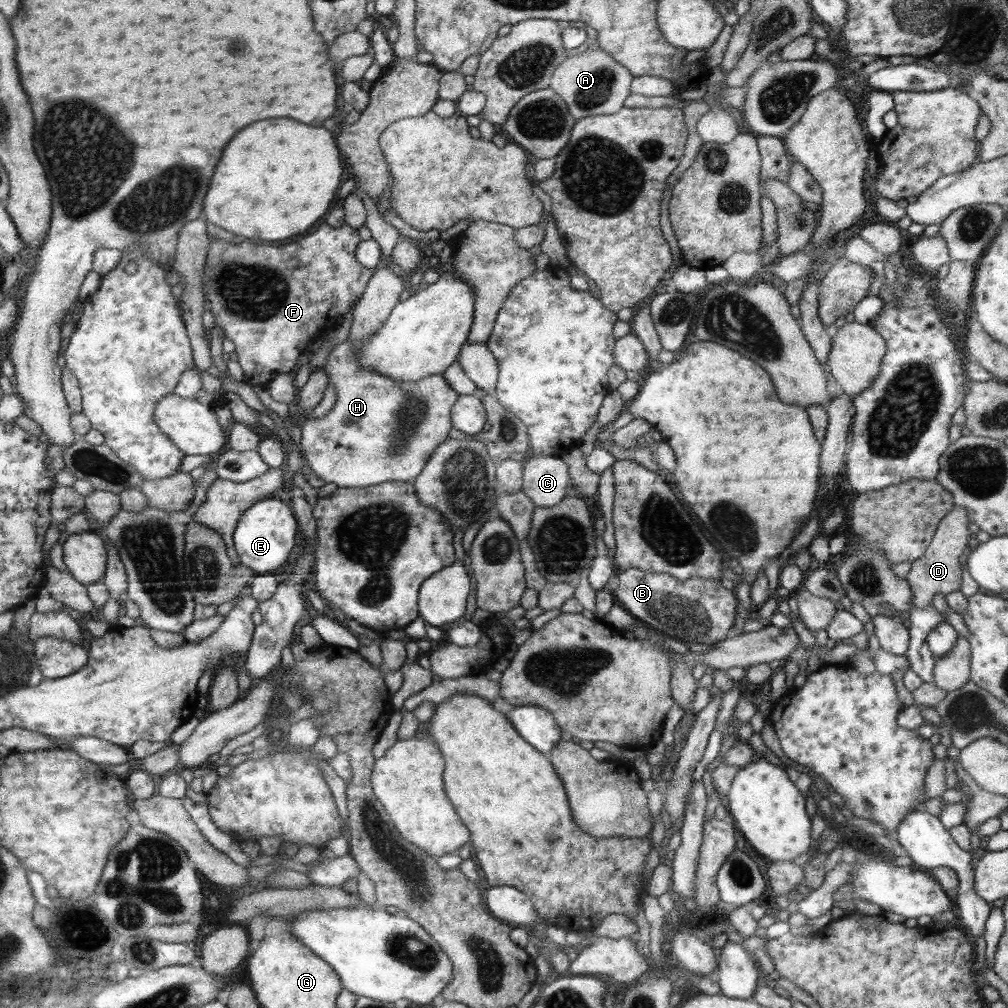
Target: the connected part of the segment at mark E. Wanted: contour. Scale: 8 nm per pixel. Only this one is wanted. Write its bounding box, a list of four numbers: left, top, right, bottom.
[234,491,298,574]

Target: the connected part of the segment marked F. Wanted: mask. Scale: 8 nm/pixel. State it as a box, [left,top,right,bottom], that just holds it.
[201,224,374,385]

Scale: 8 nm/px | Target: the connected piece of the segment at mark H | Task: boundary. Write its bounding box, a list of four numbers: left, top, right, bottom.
[300,341,458,487]

